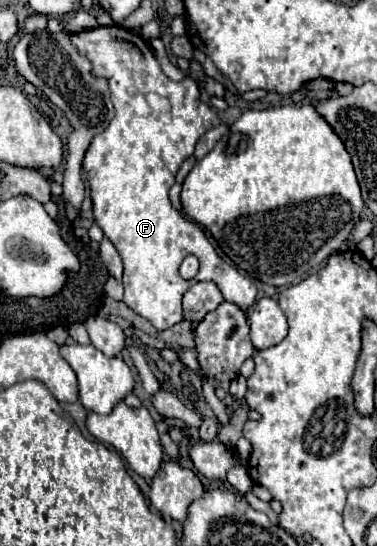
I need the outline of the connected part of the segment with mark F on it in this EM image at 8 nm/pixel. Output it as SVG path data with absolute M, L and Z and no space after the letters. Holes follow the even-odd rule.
M110 25L78 33L62 29L62 33L66 33L78 53L92 63L92 75L104 77L108 81L112 103L116 109L116 115L108 127L90 141L90 147L84 155L82 171L94 203L94 219L124 261L124 303L138 315L146 317L156 329L168 329L182 321L180 299L184 291L198 281L212 281L226 301L232 301L242 311L246 311L256 300L256 286L251 277L243 274L234 265L226 263L216 253L202 227L194 221L188 221L180 211L172 207L168 199L168 191L174 185L176 171L182 161L194 153L198 137L204 135L208 129L220 125L220 117L206 103L202 103L198 83L192 77L184 77L182 81L170 81L162 73L160 63L148 41L132 29ZM186 255L196 255L200 261L200 273L190 281L182 279L178 273L178 267Z

